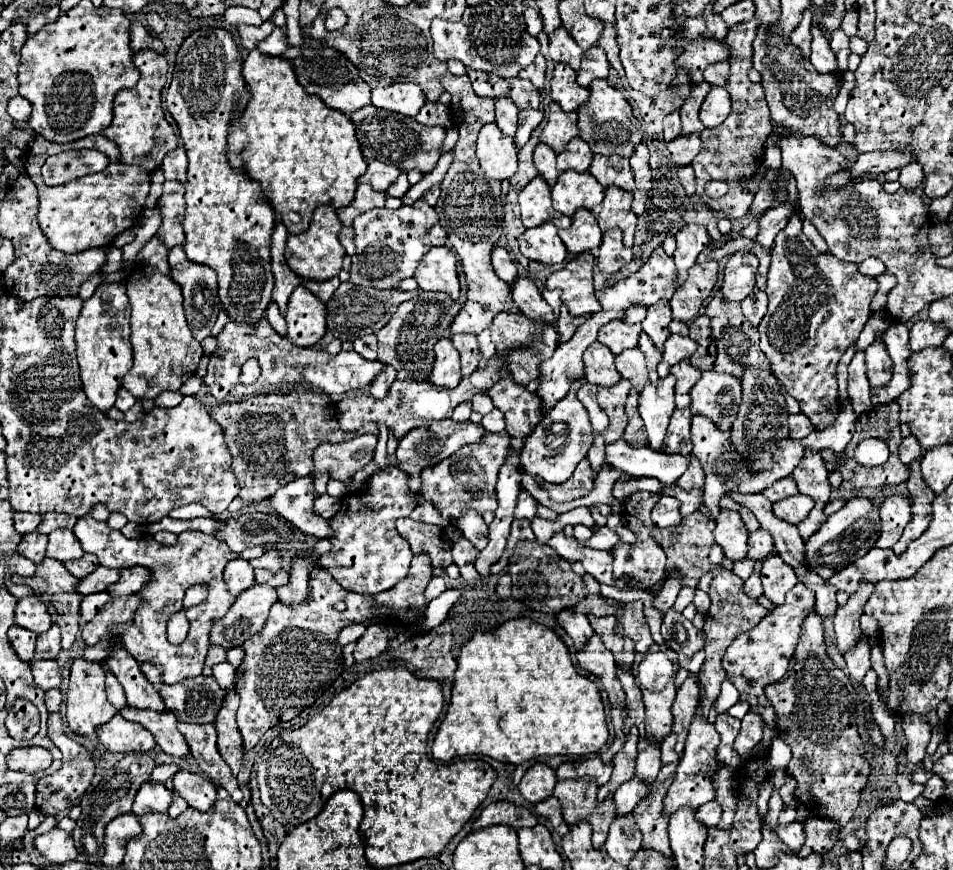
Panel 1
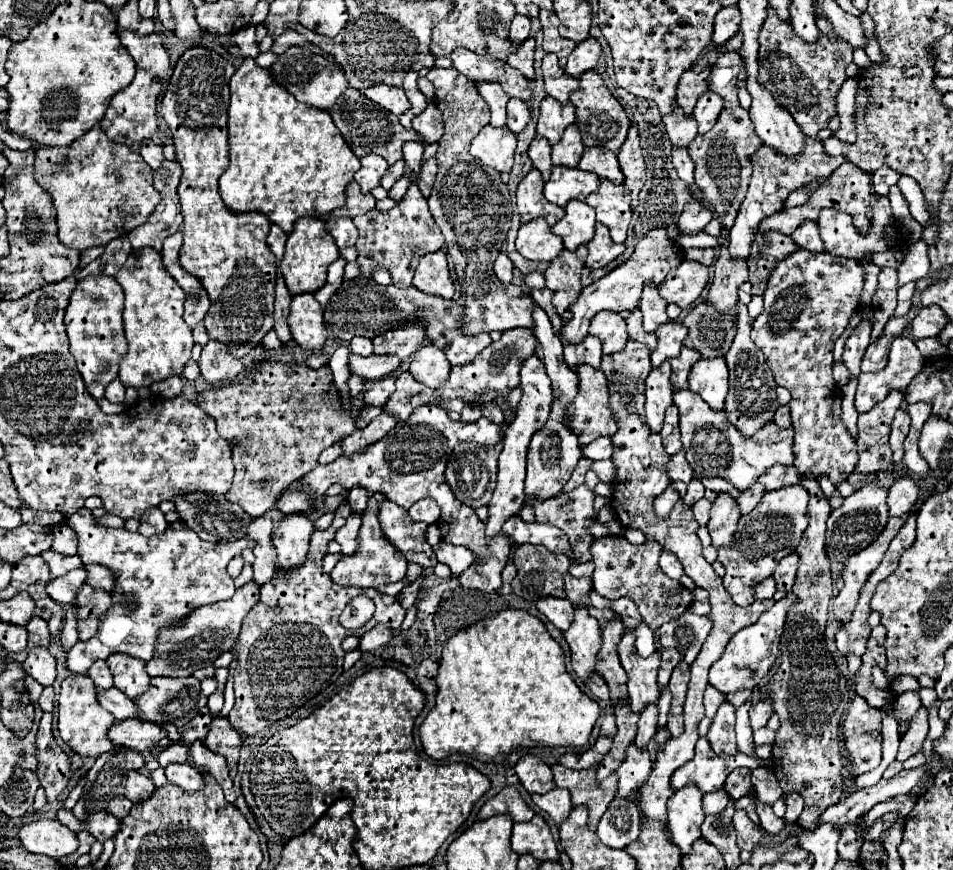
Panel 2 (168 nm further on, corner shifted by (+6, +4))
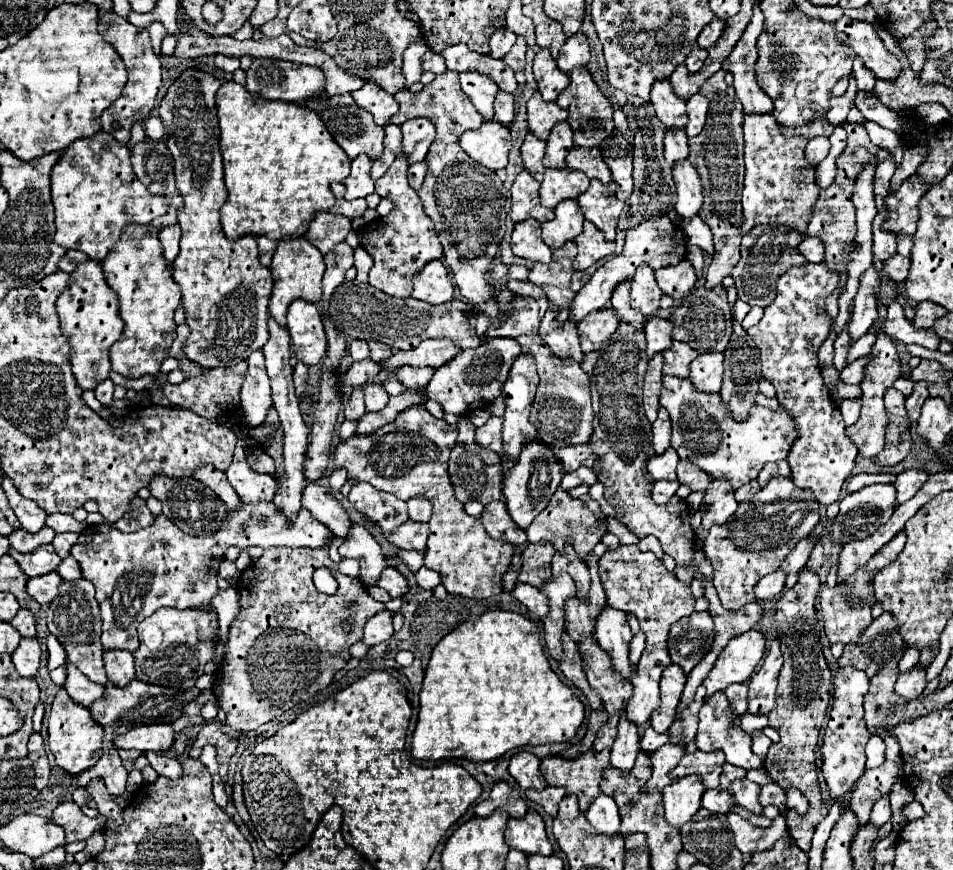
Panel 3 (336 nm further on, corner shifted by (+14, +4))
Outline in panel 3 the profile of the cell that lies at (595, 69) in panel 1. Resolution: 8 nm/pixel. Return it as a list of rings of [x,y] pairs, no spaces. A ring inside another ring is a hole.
[[[576,33],[566,39],[564,47],[560,49],[558,69],[570,73],[574,67],[584,67],[590,61],[590,47],[584,33]]]

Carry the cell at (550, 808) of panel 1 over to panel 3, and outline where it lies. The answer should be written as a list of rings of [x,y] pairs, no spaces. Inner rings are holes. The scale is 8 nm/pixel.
[[[546,787],[546,789],[542,789],[542,791],[540,791],[540,805],[542,805],[542,809],[544,809],[548,815],[556,817],[556,813],[558,813],[558,803],[562,801],[564,795],[566,795],[566,791],[564,791],[562,787]]]

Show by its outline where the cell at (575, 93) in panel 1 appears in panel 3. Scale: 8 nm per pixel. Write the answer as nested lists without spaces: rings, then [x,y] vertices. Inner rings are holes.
[[[540,49],[534,57],[534,77],[538,83],[538,91],[544,101],[556,101],[556,97],[568,87],[570,77],[562,73],[556,61],[550,57],[548,49]]]

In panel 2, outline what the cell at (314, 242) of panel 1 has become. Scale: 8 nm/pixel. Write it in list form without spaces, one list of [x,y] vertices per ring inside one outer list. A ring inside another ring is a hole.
[[[302,217],[296,221],[294,231],[288,235],[286,253],[284,253],[284,259],[280,261],[278,269],[286,281],[288,293],[292,297],[300,295],[300,293],[316,293],[326,283],[326,271],[328,271],[330,263],[334,263],[338,259],[338,247],[332,243],[334,239],[326,233],[324,225],[326,223],[322,219]]]

